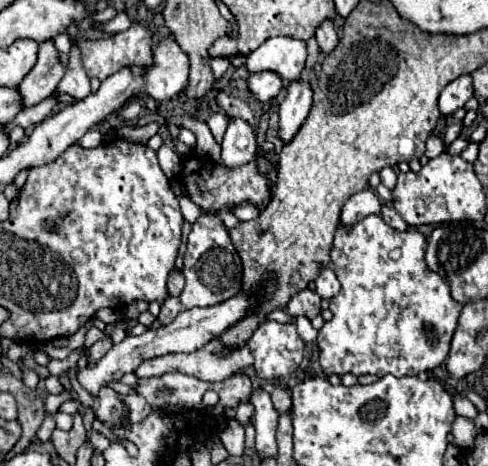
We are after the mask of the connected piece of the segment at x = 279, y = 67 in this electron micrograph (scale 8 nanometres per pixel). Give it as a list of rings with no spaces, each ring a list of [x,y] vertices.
[[[277,36],[265,40],[255,52],[251,52],[245,66],[249,72],[277,72],[283,82],[291,84],[293,80],[299,80],[305,56],[305,42],[289,36]]]

